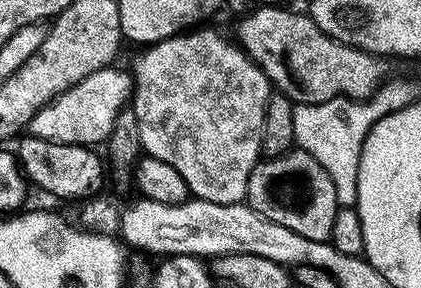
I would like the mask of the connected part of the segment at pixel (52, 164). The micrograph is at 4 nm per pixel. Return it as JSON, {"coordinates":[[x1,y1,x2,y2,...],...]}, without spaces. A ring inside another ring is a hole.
{"coordinates":[[32,134,17,140,16,158,29,182,34,183,42,191,51,191,58,199,78,199,77,201,85,201,91,197,97,196,98,191,102,187,102,178,105,177,106,171,102,168,103,156,97,155,97,150,91,149,89,146,80,143,57,143,56,141,48,141,41,139]]}

